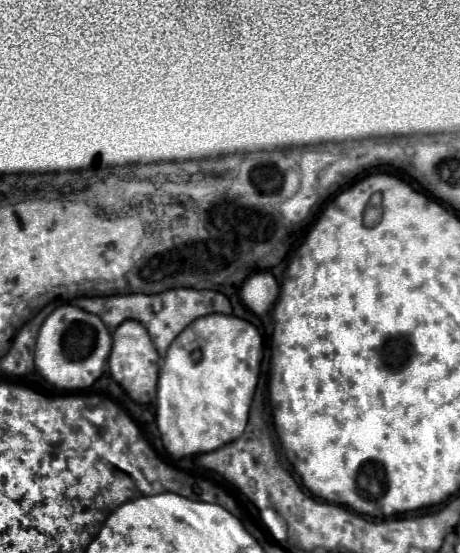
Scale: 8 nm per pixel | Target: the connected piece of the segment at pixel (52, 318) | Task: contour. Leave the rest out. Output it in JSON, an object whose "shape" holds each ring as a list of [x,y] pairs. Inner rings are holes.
{"shape":[[[60,305],[48,315],[48,319],[40,327],[34,365],[36,371],[58,389],[86,389],[102,375],[110,347],[110,331],[98,315],[92,315],[76,305]]]}

